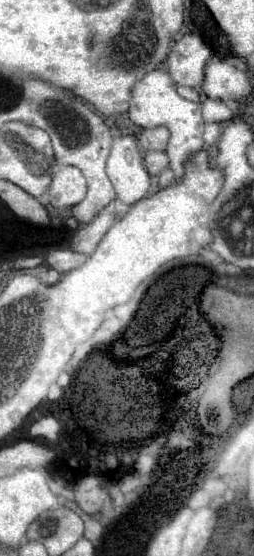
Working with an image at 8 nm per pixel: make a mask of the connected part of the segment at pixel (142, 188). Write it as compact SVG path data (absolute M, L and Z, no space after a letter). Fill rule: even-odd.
M119 135L113 139L107 175L115 187L117 199L125 205L133 205L147 195L151 177L143 167L141 149L133 135Z

